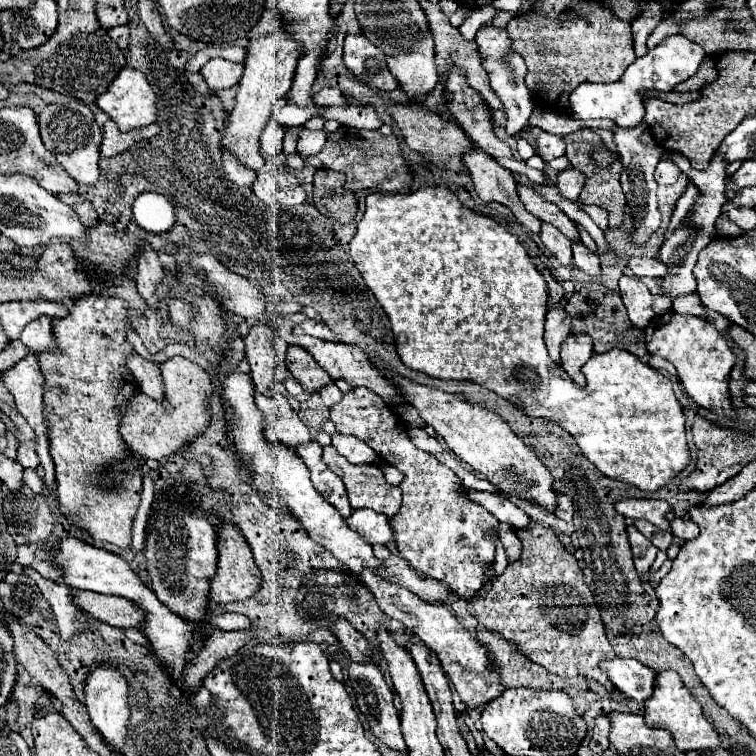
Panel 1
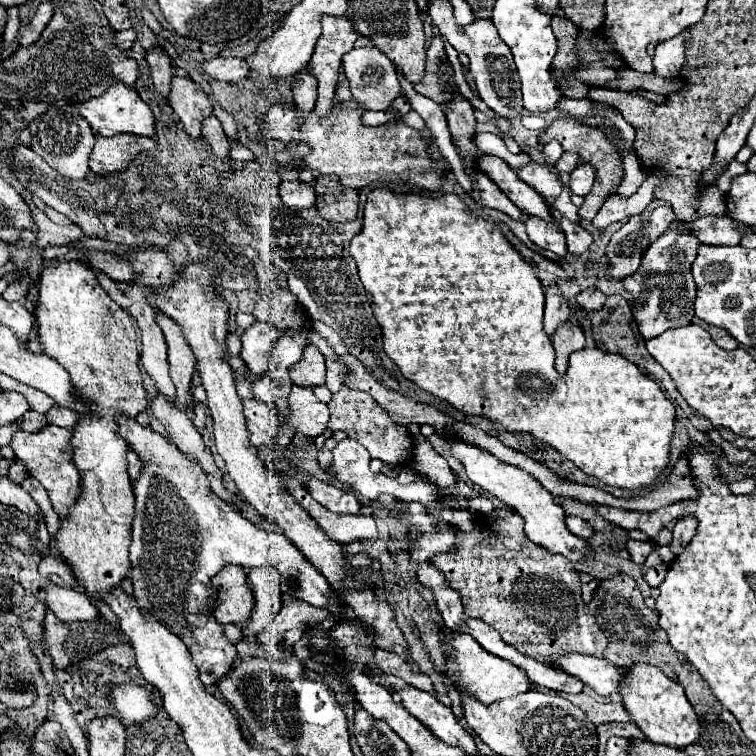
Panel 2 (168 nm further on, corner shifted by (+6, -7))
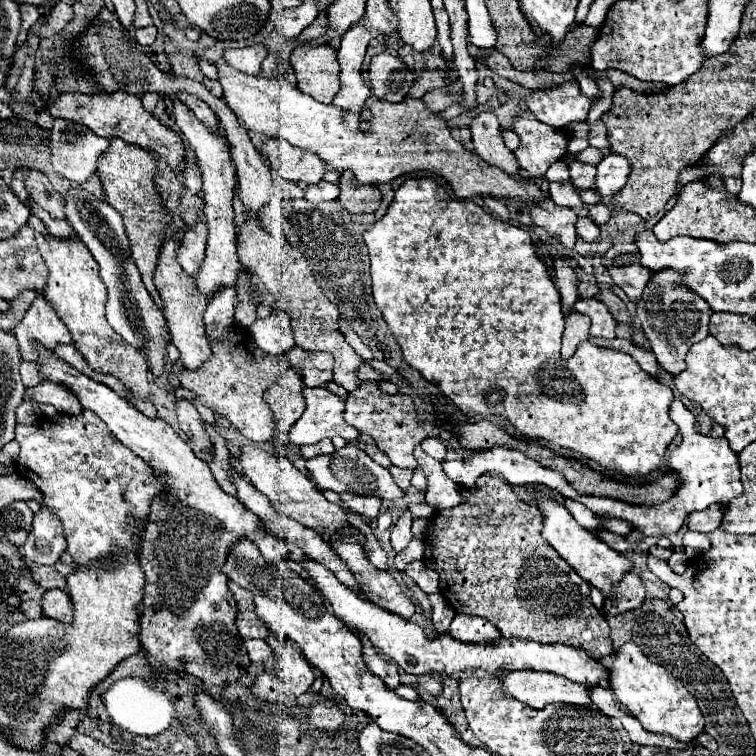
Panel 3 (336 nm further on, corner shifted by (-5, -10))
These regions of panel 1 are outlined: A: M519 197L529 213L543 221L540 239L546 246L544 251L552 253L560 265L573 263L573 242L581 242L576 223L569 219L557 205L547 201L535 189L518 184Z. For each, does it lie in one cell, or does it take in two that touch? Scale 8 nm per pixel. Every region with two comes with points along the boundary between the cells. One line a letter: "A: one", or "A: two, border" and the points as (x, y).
A: two, border (543, 223), (553, 224), (572, 242)

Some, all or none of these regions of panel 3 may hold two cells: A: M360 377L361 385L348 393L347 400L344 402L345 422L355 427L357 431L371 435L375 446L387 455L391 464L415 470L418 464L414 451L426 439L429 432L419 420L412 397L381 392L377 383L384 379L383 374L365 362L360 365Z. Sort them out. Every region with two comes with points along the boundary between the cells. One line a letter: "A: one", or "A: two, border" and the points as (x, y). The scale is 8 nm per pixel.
A: one

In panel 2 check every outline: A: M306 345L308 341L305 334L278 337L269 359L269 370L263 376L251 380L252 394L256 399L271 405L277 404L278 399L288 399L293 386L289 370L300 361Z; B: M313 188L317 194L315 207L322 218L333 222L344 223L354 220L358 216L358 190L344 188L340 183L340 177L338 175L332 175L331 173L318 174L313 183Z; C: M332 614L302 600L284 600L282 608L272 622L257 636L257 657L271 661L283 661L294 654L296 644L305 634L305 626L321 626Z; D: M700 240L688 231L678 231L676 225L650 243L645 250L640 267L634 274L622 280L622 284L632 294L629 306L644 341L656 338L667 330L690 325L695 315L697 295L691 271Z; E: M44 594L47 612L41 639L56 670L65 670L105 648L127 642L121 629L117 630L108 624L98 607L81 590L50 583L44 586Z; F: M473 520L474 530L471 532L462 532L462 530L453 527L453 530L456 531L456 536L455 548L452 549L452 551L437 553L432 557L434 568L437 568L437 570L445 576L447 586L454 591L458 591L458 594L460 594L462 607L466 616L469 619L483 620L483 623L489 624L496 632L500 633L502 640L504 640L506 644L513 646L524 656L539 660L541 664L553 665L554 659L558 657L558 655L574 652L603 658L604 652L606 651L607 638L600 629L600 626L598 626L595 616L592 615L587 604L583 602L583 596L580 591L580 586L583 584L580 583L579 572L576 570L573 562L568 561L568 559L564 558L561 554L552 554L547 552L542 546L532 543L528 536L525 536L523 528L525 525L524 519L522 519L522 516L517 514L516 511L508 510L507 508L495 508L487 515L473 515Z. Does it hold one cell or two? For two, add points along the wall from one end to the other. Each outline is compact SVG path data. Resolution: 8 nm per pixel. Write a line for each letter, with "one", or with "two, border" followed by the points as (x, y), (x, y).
A: one
B: one
C: one
D: one
E: two, border (47, 610), (49, 609), (65, 622), (91, 620), (95, 619), (99, 614)
F: one

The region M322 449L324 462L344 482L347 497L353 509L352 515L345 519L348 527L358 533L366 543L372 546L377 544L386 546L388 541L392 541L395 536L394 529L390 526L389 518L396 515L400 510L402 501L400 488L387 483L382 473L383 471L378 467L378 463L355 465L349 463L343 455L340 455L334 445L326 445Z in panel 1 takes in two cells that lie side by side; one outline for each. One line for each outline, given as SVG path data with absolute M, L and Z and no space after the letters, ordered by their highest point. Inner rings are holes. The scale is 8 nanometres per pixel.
M326 445L322 449L322 459L324 462L327 463L328 467L338 477L342 478L349 503L353 510L368 508L388 518L398 513L401 507L402 492L398 486L387 483L382 473L383 471L378 467L378 463L355 465L349 463L343 455L340 455L338 450L334 448L334 445Z
M372 509L353 510L352 515L345 520L350 529L372 546L377 544L386 546L388 541L394 539L395 532L390 526L389 518L375 513Z

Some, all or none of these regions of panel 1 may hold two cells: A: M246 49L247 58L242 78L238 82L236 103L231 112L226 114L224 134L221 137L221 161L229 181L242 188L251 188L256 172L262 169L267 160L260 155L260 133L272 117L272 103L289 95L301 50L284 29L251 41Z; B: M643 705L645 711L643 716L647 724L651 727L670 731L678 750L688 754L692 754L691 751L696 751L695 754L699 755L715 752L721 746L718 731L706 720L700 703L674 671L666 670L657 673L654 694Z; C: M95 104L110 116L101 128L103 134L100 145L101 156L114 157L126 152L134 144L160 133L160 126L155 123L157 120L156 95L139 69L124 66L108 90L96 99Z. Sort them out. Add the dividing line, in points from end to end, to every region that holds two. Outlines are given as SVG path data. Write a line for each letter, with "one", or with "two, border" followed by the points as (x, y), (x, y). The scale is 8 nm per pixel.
A: two, border (223, 152), (228, 151), (241, 164), (248, 166), (255, 172)
B: one
C: two, border (110, 118), (123, 131), (154, 122)

